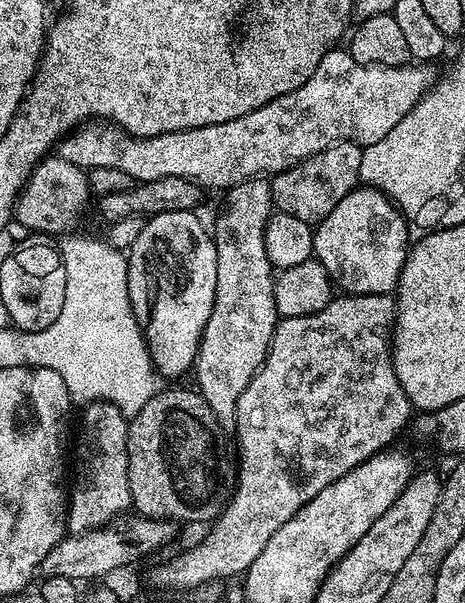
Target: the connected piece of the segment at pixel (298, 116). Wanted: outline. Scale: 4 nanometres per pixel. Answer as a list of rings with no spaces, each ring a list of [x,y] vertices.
[[[337,47],[322,55],[322,63],[294,91],[226,123],[207,125],[197,129],[183,129],[177,133],[167,133],[157,137],[132,137],[119,125],[111,123],[85,123],[68,134],[58,146],[58,155],[66,163],[74,163],[82,170],[98,167],[114,167],[114,171],[126,171],[133,182],[153,181],[181,177],[195,181],[205,190],[221,189],[227,191],[232,186],[250,181],[253,177],[264,177],[285,173],[300,161],[326,151],[341,141],[353,141],[355,145],[366,146],[386,139],[406,115],[428,94],[436,84],[438,73],[428,63],[409,63],[407,65],[363,65],[353,59],[347,48]]]

